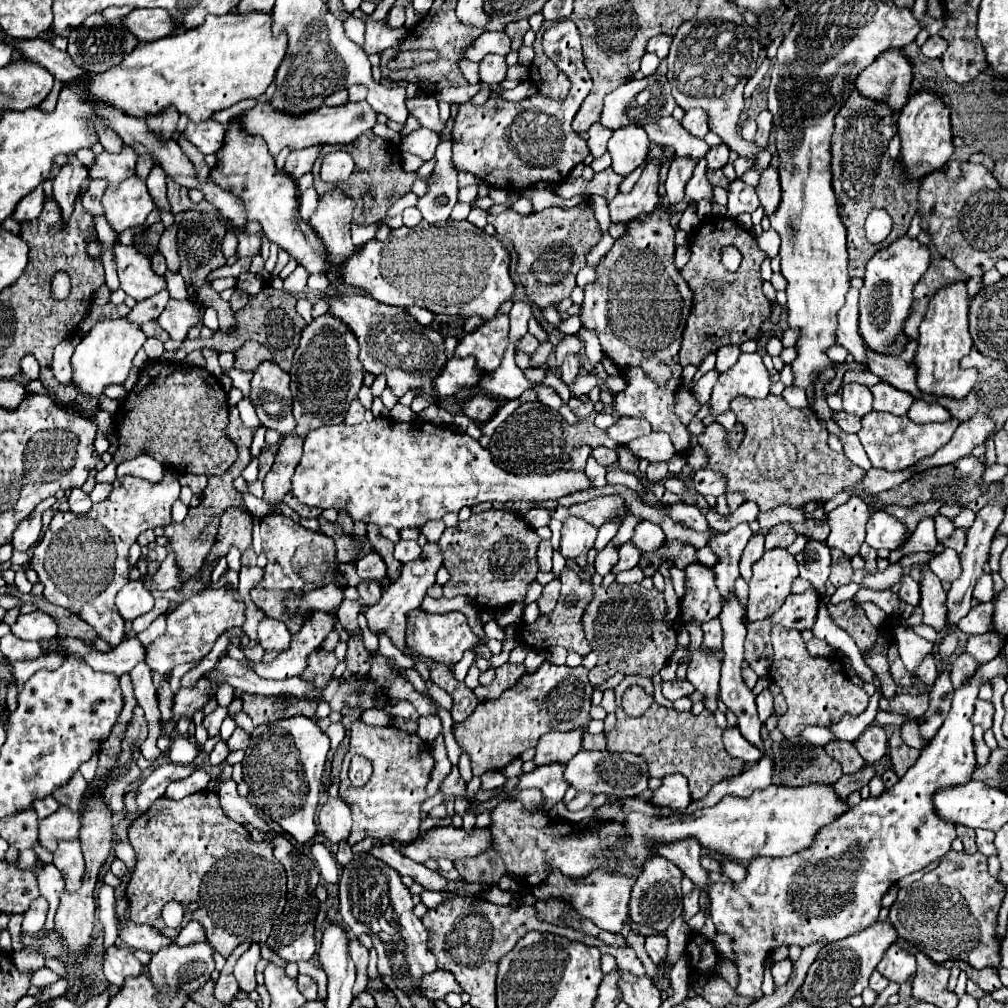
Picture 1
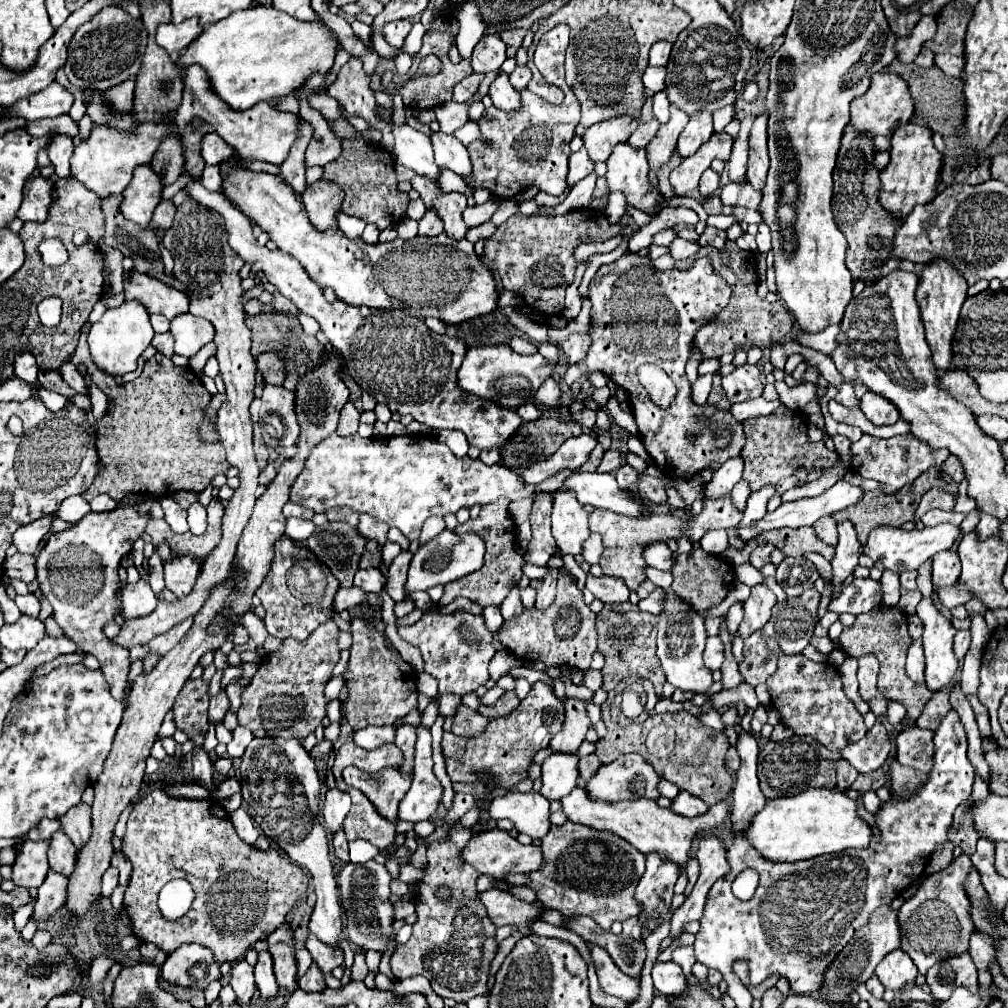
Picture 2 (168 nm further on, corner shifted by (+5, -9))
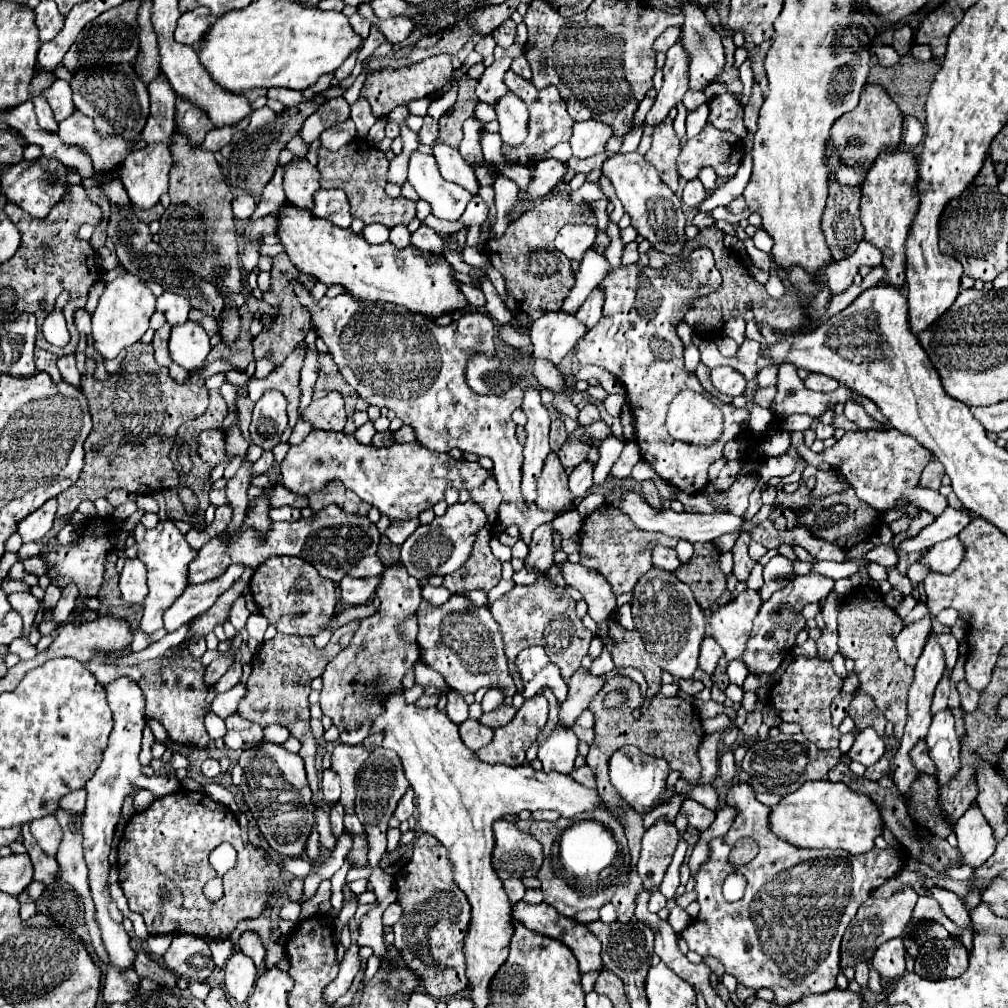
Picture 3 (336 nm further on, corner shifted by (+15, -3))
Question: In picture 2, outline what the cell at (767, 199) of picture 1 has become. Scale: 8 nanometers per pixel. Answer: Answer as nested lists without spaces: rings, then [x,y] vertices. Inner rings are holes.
[[[764,111],[756,117],[752,131],[750,131],[750,159],[748,159],[746,177],[756,189],[764,187],[766,171],[770,167],[768,149],[766,149],[766,123],[768,123],[768,115]]]

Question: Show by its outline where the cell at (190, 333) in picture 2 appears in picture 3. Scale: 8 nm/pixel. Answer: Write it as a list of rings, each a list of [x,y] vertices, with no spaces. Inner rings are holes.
[[[186,321],[174,325],[168,339],[168,351],[174,363],[182,365],[186,371],[200,367],[210,353],[210,341],[206,331],[196,321]]]

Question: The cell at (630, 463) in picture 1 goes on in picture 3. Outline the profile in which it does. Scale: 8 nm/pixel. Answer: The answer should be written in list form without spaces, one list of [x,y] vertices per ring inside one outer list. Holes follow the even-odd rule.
[[[630,439],[630,441],[626,441],[626,445],[624,445],[624,451],[620,453],[620,457],[618,457],[618,461],[614,463],[614,467],[612,467],[612,477],[616,477],[616,479],[626,479],[626,477],[630,477],[630,473],[632,473],[632,469],[634,469],[634,465],[640,461],[640,451],[638,451],[638,445],[636,445],[636,441],[634,439]]]

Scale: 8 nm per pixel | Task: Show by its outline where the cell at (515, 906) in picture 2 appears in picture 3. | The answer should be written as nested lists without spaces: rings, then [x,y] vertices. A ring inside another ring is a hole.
[[[524,901],[514,903],[512,905],[512,925],[518,925],[518,923],[522,923],[524,927],[528,927],[528,929],[540,933],[540,935],[558,939],[564,945],[568,945],[572,949],[572,953],[576,955],[578,963],[580,963],[580,973],[590,973],[590,971],[602,971],[604,969],[602,959],[600,959],[600,941],[598,941],[598,937],[592,935],[588,929],[584,929],[584,925],[576,923],[574,919],[560,915],[552,905],[548,905],[548,903],[530,905],[530,903],[524,903]]]

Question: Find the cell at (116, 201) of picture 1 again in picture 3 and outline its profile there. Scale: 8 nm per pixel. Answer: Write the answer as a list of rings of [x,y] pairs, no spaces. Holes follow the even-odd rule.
[[[154,143],[130,153],[120,167],[120,181],[132,207],[150,209],[160,195],[168,191],[168,173],[172,167],[170,147]]]

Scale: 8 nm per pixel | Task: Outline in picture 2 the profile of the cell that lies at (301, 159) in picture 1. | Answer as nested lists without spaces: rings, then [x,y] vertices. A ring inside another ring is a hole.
[[[300,101],[300,117],[314,127],[314,137],[306,149],[306,165],[328,165],[330,161],[338,159],[342,151],[342,139],[332,133],[322,113],[312,109],[308,101]]]

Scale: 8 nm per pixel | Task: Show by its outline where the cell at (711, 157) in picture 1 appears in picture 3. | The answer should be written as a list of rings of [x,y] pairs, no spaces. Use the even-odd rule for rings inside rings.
[[[692,179],[692,181],[688,181],[688,183],[684,185],[682,201],[684,201],[688,207],[698,207],[698,205],[704,201],[706,195],[708,195],[708,193],[706,193],[702,181],[700,181],[700,179]]]

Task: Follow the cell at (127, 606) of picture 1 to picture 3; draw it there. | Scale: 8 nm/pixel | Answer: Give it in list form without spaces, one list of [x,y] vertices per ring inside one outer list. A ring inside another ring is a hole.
[[[118,551],[118,555],[124,559],[124,569],[120,573],[120,591],[126,603],[142,603],[148,595],[146,587],[146,573],[140,559],[130,559],[124,555],[124,551]]]

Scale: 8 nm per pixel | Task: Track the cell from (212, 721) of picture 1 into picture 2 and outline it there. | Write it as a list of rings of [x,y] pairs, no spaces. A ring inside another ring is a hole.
[[[222,689],[218,695],[210,697],[210,709],[208,709],[208,717],[210,717],[210,721],[214,721],[216,725],[222,723],[222,719],[224,719],[224,715],[226,715],[228,707],[230,707],[228,695],[226,695],[224,689]]]

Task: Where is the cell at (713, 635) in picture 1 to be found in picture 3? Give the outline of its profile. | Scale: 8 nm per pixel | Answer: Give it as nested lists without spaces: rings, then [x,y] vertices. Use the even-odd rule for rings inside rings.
[[[704,637],[702,645],[700,645],[700,669],[706,671],[706,673],[712,673],[718,665],[718,659],[722,655],[722,649],[720,645],[716,643],[714,637]]]

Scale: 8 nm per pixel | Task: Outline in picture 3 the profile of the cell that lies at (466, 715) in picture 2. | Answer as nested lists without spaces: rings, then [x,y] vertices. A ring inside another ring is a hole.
[[[466,719],[458,725],[458,733],[460,739],[464,741],[464,745],[472,751],[480,749],[480,745],[486,745],[492,739],[492,729],[484,727],[482,723],[478,723],[476,719]]]

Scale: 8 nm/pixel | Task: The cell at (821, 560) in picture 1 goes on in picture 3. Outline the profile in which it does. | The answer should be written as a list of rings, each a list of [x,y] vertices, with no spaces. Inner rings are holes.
[[[776,555],[772,557],[766,565],[764,565],[764,585],[760,589],[762,602],[766,601],[768,595],[772,595],[774,591],[782,589],[784,585],[788,585],[788,581],[794,577],[794,565],[790,559],[786,559],[784,555]]]

